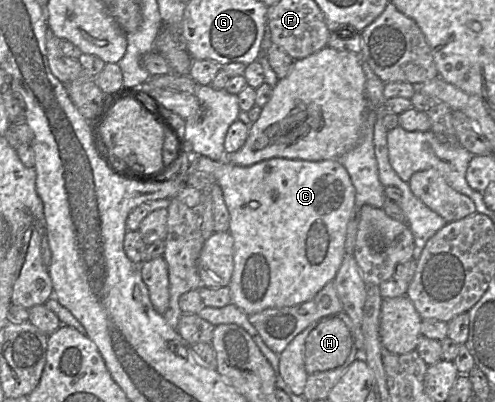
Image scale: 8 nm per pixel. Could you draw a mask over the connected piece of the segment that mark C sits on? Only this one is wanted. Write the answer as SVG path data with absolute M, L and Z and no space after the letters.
M192 154L191 162L189 170L196 170L196 171L204 171L211 174L216 183L218 183L223 191L224 200L227 205L229 214L230 214L230 227L229 232L232 234L234 238L234 271L231 277L231 281L229 283L229 288L231 291L231 299L232 303L234 303L237 307L243 310L247 314L253 314L257 312L261 312L268 308L280 308L280 307L293 307L295 305L301 304L309 299L311 299L315 294L323 288L325 284L332 281L335 278L335 275L341 265L343 257L345 255L345 238L346 238L346 231L347 231L347 224L350 219L351 213L355 207L355 189L351 182L350 176L344 166L340 163L338 159L327 159L321 161L309 161L309 160L301 160L301 159L288 159L288 158L271 158L267 160L260 161L258 163L248 165L248 166L241 166L236 165L233 163L228 163L223 160L213 160L209 157L206 157L201 154Z

